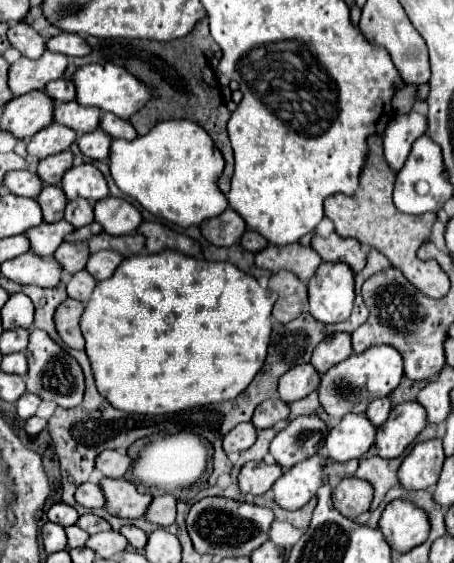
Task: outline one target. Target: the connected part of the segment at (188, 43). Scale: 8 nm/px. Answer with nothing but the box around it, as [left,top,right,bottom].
[77,18,233,194]

